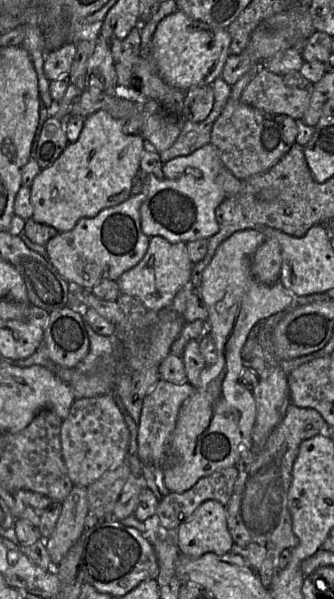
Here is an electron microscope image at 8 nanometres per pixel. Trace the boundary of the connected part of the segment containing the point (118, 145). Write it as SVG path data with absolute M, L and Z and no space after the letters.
M98 110L88 116L77 141L70 143L49 167L41 169L30 187L34 207L32 219L54 227L59 233L73 229L81 218L93 218L101 210L116 206L131 195L132 180L140 169L141 157L146 149L142 135L128 134L120 122L107 111Z

